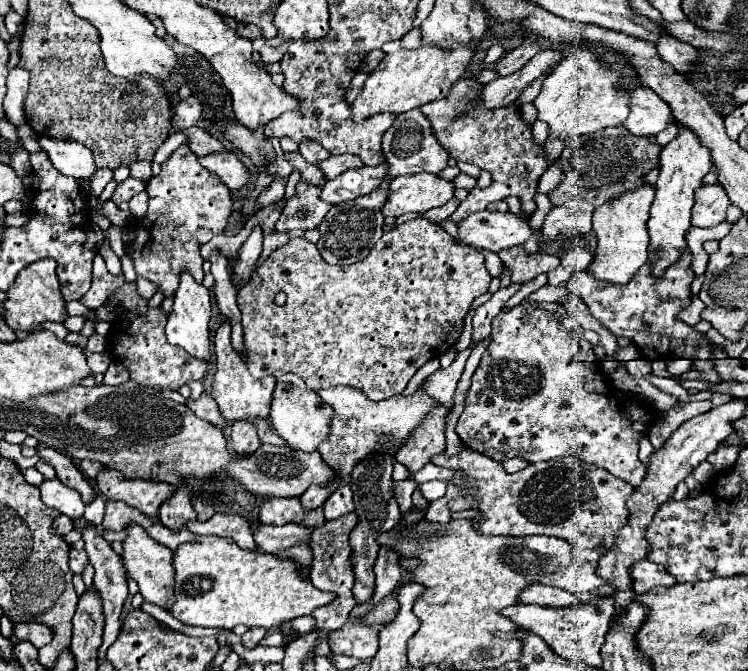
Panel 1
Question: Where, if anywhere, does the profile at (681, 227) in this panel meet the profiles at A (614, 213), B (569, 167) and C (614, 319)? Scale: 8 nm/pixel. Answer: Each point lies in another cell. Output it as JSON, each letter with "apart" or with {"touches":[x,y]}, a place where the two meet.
{"A":{"touches":[649,216]},"B":{"touches":[659,157]},"C":{"touches":[666,270]}}

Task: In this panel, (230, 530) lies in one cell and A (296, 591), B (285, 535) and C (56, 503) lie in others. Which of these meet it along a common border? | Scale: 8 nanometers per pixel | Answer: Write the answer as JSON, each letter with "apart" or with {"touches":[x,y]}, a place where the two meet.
{"A":{"touches":[228,539]},"B":{"touches":[253,539]},"C":"apart"}

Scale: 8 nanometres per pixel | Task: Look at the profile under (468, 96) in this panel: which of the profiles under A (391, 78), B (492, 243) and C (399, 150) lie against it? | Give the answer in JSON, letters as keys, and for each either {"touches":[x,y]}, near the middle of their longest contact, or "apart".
{"A":{"touches":[444,96]},"B":{"touches":[469,213]},"C":{"touches":[434,132]}}

